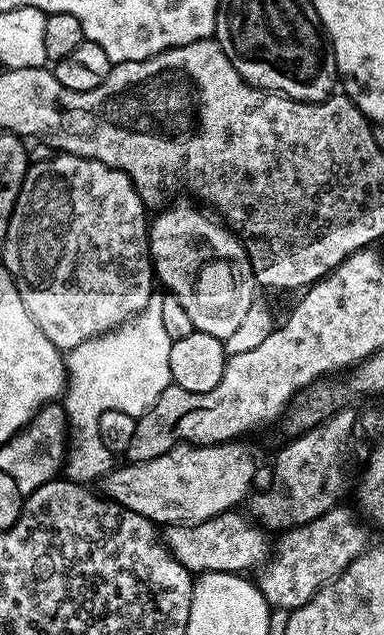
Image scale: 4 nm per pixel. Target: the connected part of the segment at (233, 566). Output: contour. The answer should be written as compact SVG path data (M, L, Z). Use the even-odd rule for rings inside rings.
M234 509L225 511L222 515L211 517L202 523L183 523L173 525L169 531L163 535L164 542L172 551L175 558L183 564L191 573L203 571L232 571L234 573L249 573L254 569L260 568L271 554L270 532L262 527L260 523L254 521L248 514L240 515L240 510Z

